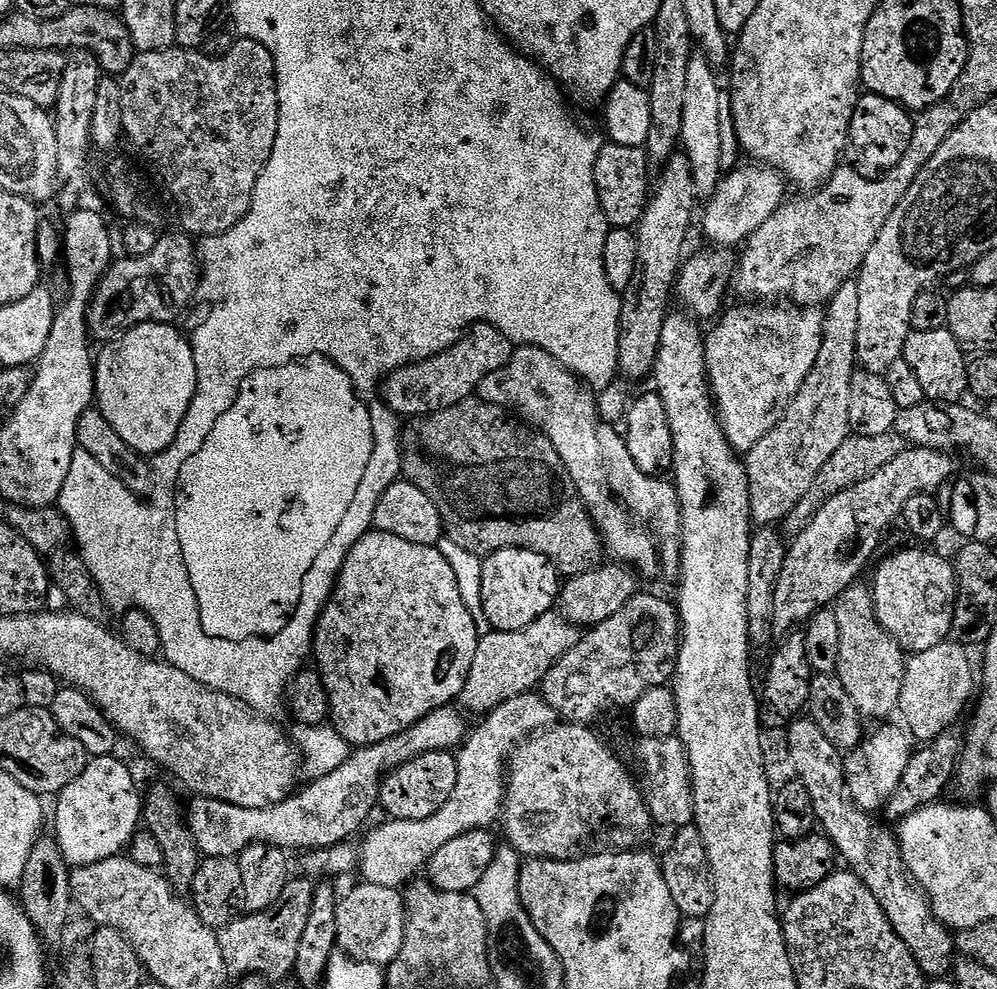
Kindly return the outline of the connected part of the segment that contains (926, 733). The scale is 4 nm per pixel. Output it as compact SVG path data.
M951 640L941 641L941 643L938 646L931 647L930 650L915 653L915 655L913 655L911 659L907 661L904 670L904 681L902 682L902 694L900 695L900 707L898 709L898 712L899 715L901 714L904 715L904 720L906 723L908 723L909 729L907 728L907 731L911 733L911 735L915 737L917 741L919 741L918 739L920 739L920 742L931 742L935 740L936 737L941 736L943 732L949 731L949 729L951 729L953 725L955 725L952 723L954 723L955 720L958 719L959 716L963 714L964 707L966 707L968 704L968 699L970 699L969 700L970 704L970 701L973 699L974 696L974 688L972 692L972 664L970 661L968 661L968 654L965 648L962 645L958 644L960 643L959 641L956 640L953 640L954 642L950 641Z

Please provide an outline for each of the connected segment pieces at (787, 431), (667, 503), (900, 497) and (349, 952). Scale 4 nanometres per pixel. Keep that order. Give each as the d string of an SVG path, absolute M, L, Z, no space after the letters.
M849 282L843 284L837 291L834 297L834 303L837 304L836 310L832 314L830 324L823 331L822 341L820 343L820 353L814 362L814 366L810 370L808 376L802 382L802 386L798 390L798 394L792 400L792 405L788 407L782 419L774 426L774 430L770 430L770 434L766 434L759 442L752 447L746 456L746 471L748 474L748 494L750 504L753 509L760 508L761 521L764 522L780 522L788 515L790 510L794 510L797 502L805 496L810 490L810 486L814 482L814 478L818 478L818 470L822 470L822 466L826 466L826 462L830 462L830 458L834 454L834 450L838 450L838 446L842 446L842 442L846 442L850 433L853 431L852 423L850 422L850 402L852 401L852 377L858 371L858 361L856 358L856 339L858 338L858 314L860 313L860 289L855 283Z
M520 346L513 351L506 366L498 366L498 370L487 372L480 378L478 396L487 401L516 403L550 430L547 439L564 460L580 499L600 533L607 555L613 561L631 566L640 573L648 568L648 544L656 544L656 548L664 552L664 569L677 567L682 533L680 497L676 492L668 492L673 481L647 476L638 470L627 439L621 433L619 436L611 423L603 423L597 399L583 379L577 378L544 348Z
M905 447L904 451L898 454L898 458L886 462L882 470L870 474L870 478L858 482L852 488L834 494L834 498L825 502L814 514L812 521L787 545L788 553L782 562L782 574L776 583L775 623L788 628L791 624L798 623L800 616L801 621L807 622L811 620L813 612L829 607L840 599L846 589L857 583L861 577L860 571L879 548L884 531L896 519L899 521L903 517L904 507L911 496L916 493L935 493L936 488L942 487L948 479L953 479L952 460L948 456L951 455L939 448Z
M360 882L336 905L336 942L341 953L357 962L377 960L381 966L391 961L404 935L404 897L395 888Z

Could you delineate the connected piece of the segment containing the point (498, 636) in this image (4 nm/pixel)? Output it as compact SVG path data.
M556 610L542 614L542 618L523 630L488 630L485 636L483 633L476 641L474 662L464 683L463 707L477 708L480 714L488 714L514 694L533 689L534 684L539 685L544 675L579 642L581 635L581 629Z

